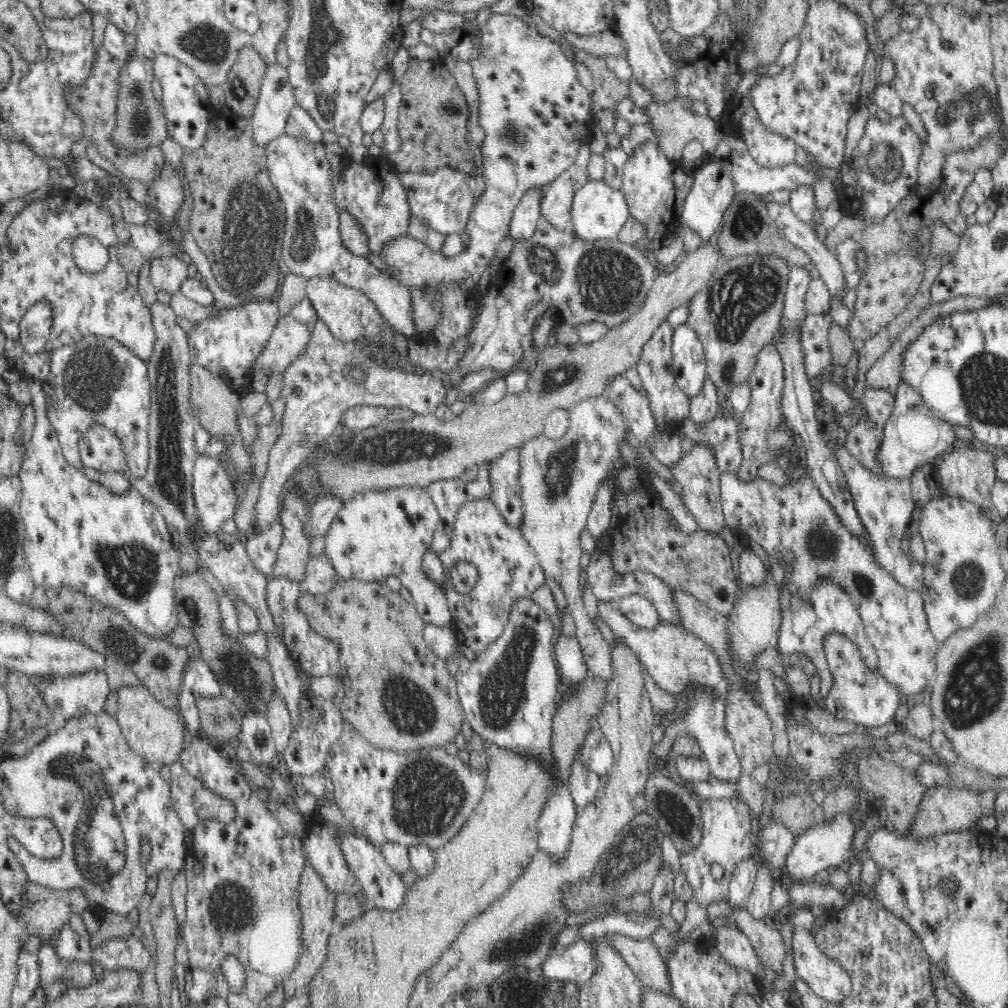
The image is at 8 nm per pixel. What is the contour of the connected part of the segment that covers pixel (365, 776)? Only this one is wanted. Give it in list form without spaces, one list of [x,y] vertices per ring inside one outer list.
[[[343,720],[342,734],[330,748],[325,766],[334,785],[335,802],[344,818],[358,834],[374,845],[397,842],[411,848],[426,845],[436,851],[458,834],[466,818],[484,796],[487,774],[466,765],[457,755],[448,754],[444,746],[424,747],[408,753],[398,753],[376,747],[355,732],[352,724]]]

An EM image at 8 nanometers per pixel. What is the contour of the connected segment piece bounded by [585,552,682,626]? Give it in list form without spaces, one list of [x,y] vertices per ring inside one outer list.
[[[594,552],[591,554],[590,563],[586,568],[586,578],[589,588],[594,593],[598,601],[618,602],[621,598],[632,594],[639,594],[651,600],[661,622],[672,624],[673,626],[682,625],[680,622],[680,611],[674,601],[675,588],[662,581],[662,579],[652,575],[643,574],[641,571],[621,574],[614,571],[614,565],[610,560],[610,554]]]

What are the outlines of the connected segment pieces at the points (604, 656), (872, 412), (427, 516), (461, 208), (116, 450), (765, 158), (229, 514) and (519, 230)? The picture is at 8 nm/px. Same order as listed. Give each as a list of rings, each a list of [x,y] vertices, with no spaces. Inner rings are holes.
[[[606,394],[599,397],[590,397],[577,402],[569,413],[569,429],[561,439],[548,439],[538,435],[526,441],[520,447],[520,499],[522,499],[523,520],[521,523],[522,535],[528,541],[530,549],[536,553],[538,562],[544,571],[544,576],[554,578],[559,582],[566,599],[567,609],[575,623],[575,636],[579,640],[583,657],[587,662],[587,672],[609,682],[612,678],[612,659],[610,659],[610,643],[603,636],[600,628],[588,616],[583,595],[580,595],[580,558],[582,558],[580,536],[587,529],[596,492],[604,478],[610,476],[614,462],[620,457],[620,444],[626,440],[626,419],[616,403],[608,400]]]
[[[866,387],[861,402],[866,409],[866,416],[849,428],[844,446],[864,467],[882,475],[877,461],[877,448],[894,408],[895,397],[886,390]]]
[[[403,487],[384,492],[376,489],[355,494],[350,501],[344,502],[337,515],[325,536],[324,553],[339,579],[381,581],[391,576],[398,577],[411,592],[413,605],[425,623],[438,625],[438,627],[451,624],[452,615],[445,591],[431,578],[427,578],[421,565],[424,554],[429,551],[439,522],[438,509],[426,488]]]
[[[440,168],[432,173],[398,172],[398,175],[407,192],[410,211],[418,216],[422,224],[446,237],[466,229],[476,199],[467,181],[468,174],[457,169]]]
[[[94,422],[78,440],[79,454],[83,466],[95,468],[100,473],[120,473],[127,470],[127,462],[120,439],[109,428]]]
[[[752,70],[744,71],[744,76],[742,76],[742,80],[738,82],[738,88],[736,88],[736,92],[734,92],[734,97],[726,102],[721,119],[722,126],[724,127],[724,131],[738,138],[742,138],[746,143],[746,148],[748,148],[751,157],[763,167],[774,168],[792,164],[795,162],[794,158],[796,156],[797,143],[793,139],[788,139],[782,135],[768,131],[760,122],[758,113],[751,103],[751,98],[749,98],[753,84],[760,77],[761,75],[752,73]]]
[[[199,453],[193,468],[193,497],[200,528],[199,534],[214,533],[223,522],[234,519],[238,494],[234,491],[228,472],[222,467],[218,456]]]
[[[536,187],[528,189],[514,209],[508,234],[514,240],[514,244],[520,240],[532,238],[532,234],[537,228],[538,219],[541,217],[540,200],[542,200],[542,194],[542,189]]]

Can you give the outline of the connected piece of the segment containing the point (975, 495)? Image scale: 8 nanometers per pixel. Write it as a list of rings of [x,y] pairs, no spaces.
[[[958,445],[946,452],[943,458],[938,470],[938,484],[945,490],[945,496],[964,498],[976,503],[983,510],[993,506],[991,488],[998,478],[994,466],[995,456],[992,453]]]

